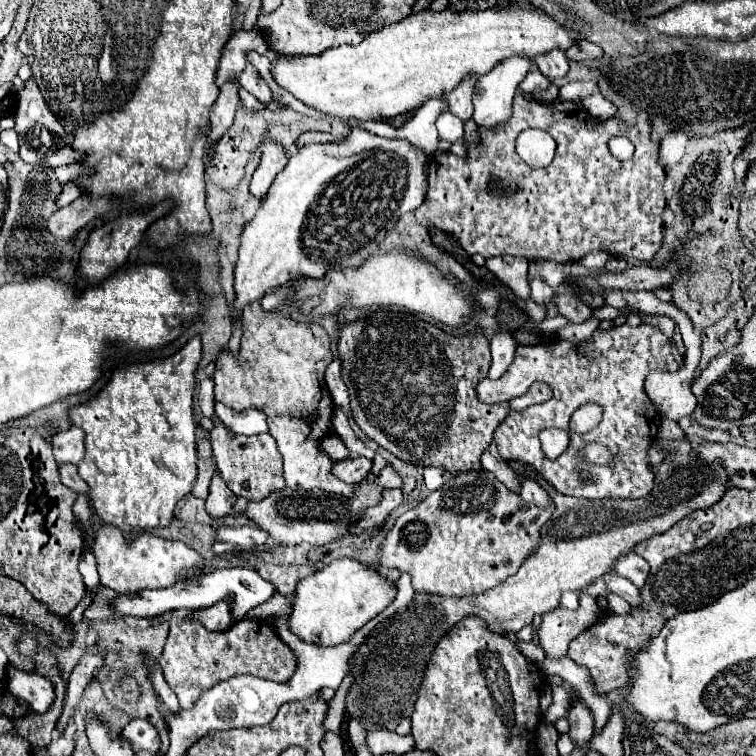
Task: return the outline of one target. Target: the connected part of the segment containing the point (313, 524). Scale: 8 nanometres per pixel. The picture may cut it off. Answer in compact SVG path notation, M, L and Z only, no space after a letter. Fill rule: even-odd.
M385 467L379 477L377 483L361 483L361 487L355 491L355 497L347 499L347 497L339 497L335 493L327 493L323 489L309 489L309 491L295 491L295 489L283 489L283 491L275 491L269 497L265 497L263 501L249 501L247 509L243 511L243 515L247 519L251 519L259 529L267 531L269 537L275 543L283 543L283 545L297 545L297 543L309 543L309 545L325 545L341 535L347 533L347 527L351 525L351 521L359 519L359 513L371 505L375 505L381 497L381 489L385 487L401 487L403 485L403 477L393 469L393 467Z

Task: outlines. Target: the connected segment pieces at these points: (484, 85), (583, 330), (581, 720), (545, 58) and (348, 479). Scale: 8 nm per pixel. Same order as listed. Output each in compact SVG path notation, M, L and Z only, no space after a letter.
M507 57L489 73L481 75L473 97L473 119L479 127L497 127L511 117L513 97L531 63L533 59L529 57Z
M587 319L583 323L579 323L579 325L577 323L569 323L563 329L559 329L557 333L559 333L559 337L569 339L569 341L585 341L599 327L599 323L601 323L599 319Z
M575 701L575 705L567 713L569 719L569 737L575 741L575 747L587 747L587 743L593 737L593 715L581 701Z
M551 49L547 53L541 53L535 57L534 62L541 73L552 80L562 78L569 71L569 61L565 57L565 51L561 49Z
M349 457L349 459L337 461L333 467L333 473L345 483L361 483L367 477L367 473L371 471L371 465L373 465L371 459Z

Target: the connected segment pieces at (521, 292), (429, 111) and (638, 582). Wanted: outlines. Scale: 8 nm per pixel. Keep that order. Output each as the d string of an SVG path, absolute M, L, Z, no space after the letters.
M491 257L487 259L487 269L497 275L513 293L517 293L519 299L529 301L531 289L527 281L527 267L529 261L523 257Z
M429 99L401 129L395 129L383 121L345 121L345 127L361 127L373 135L389 139L407 139L411 145L421 149L425 155L433 155L439 145L439 133L435 121L439 113L447 111L447 103L441 99Z
M633 551L625 553L623 557L617 557L613 563L613 569L623 575L625 579L629 579L635 587L643 587L645 577L649 573L649 565L643 557L637 557Z

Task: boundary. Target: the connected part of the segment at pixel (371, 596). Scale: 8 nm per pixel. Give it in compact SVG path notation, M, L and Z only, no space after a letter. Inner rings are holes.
M343 557L299 581L293 613L289 615L289 627L307 643L323 647L339 645L349 641L357 629L377 617L395 599L395 595L397 585L385 579L375 567L351 557Z

